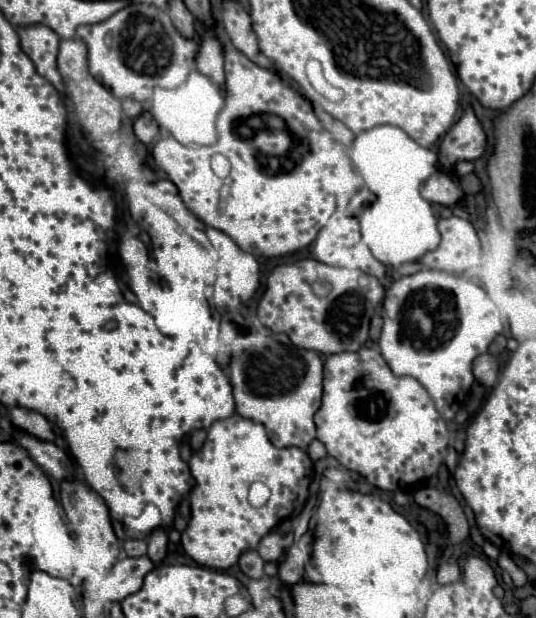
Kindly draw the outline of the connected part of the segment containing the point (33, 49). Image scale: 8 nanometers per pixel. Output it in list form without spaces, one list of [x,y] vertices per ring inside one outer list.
[[[26,26],[26,28],[16,28],[20,36],[20,46],[24,54],[34,62],[36,72],[46,78],[62,96],[66,94],[62,76],[56,68],[56,54],[58,54],[58,44],[60,38],[48,30],[48,26]]]

